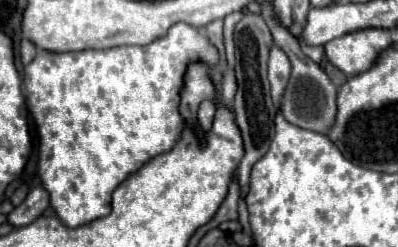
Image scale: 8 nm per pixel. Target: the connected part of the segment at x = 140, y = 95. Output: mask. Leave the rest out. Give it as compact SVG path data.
M174 23L164 37L154 39L152 43L142 45L142 47L140 45L126 45L126 47L112 47L112 49L102 49L102 51L88 49L88 51L76 51L76 53L52 53L52 51L46 51L46 49L38 49L36 57L24 67L24 75L22 75L22 79L24 79L24 97L26 97L28 111L34 117L38 139L40 139L40 143L38 143L38 177L40 177L44 189L50 195L52 209L56 211L58 219L66 227L80 227L80 225L86 225L94 219L106 217L110 213L110 199L112 199L114 189L128 175L132 175L144 163L148 163L152 157L170 151L174 147L174 143L180 139L180 131L184 129L184 119L178 113L178 95L180 95L180 89L182 89L184 71L186 71L190 61L206 61L212 69L212 79L214 79L216 87L220 87L222 75L218 71L218 51L216 51L216 47L210 45L194 27L190 27L186 23Z

